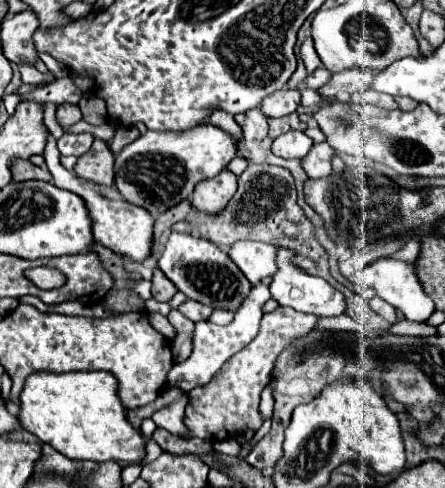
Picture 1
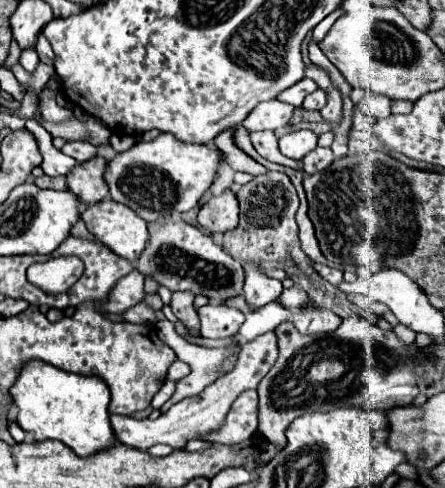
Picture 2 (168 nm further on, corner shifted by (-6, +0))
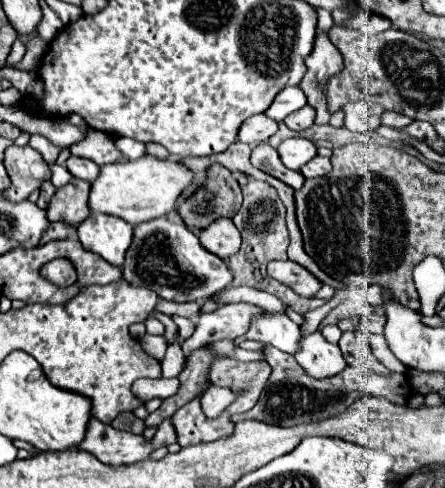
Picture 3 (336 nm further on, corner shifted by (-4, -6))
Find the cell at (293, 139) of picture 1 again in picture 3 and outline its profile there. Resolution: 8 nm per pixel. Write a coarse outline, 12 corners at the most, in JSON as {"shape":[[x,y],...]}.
{"shape":[[287,138],[277,148],[283,164],[299,170],[317,148],[305,138]]}

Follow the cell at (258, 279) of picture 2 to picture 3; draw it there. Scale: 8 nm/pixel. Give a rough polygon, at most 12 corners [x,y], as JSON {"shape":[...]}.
{"shape":[[263,310],[243,338],[293,354],[299,326],[287,314]]}

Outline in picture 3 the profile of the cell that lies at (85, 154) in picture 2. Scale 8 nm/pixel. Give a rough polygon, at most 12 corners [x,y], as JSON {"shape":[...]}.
{"shape":[[71,156],[65,166],[75,178],[93,182],[99,166]]}

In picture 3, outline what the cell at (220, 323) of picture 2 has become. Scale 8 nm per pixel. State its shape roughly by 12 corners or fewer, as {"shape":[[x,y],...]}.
{"shape":[[219,306],[201,314],[193,336],[191,350],[223,338],[233,340],[249,328],[259,306]]}

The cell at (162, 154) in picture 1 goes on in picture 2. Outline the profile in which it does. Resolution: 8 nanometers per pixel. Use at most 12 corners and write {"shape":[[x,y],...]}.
{"shape":[[161,134],[107,162],[115,202],[145,222],[191,210],[217,148]]}

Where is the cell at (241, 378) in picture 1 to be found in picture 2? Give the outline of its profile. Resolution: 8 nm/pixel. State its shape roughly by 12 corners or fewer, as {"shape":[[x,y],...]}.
{"shape":[[275,332],[243,344],[235,368],[157,420],[111,416],[115,440],[183,448],[223,424],[277,358]]}

